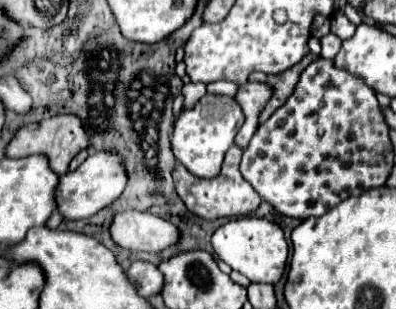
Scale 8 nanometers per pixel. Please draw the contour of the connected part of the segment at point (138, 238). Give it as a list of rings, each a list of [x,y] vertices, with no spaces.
[[[128,210],[114,218],[112,240],[132,252],[162,252],[180,242],[180,230],[154,214]]]

